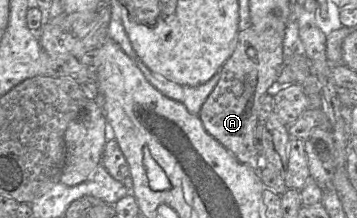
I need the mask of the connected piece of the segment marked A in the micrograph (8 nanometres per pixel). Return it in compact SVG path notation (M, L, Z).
M273 17L271 26L266 29L251 26L239 31L234 51L221 68L220 79L199 113L205 130L241 163L254 170L262 167L262 157L254 145L259 105L284 65L283 40L288 24L286 17Z

